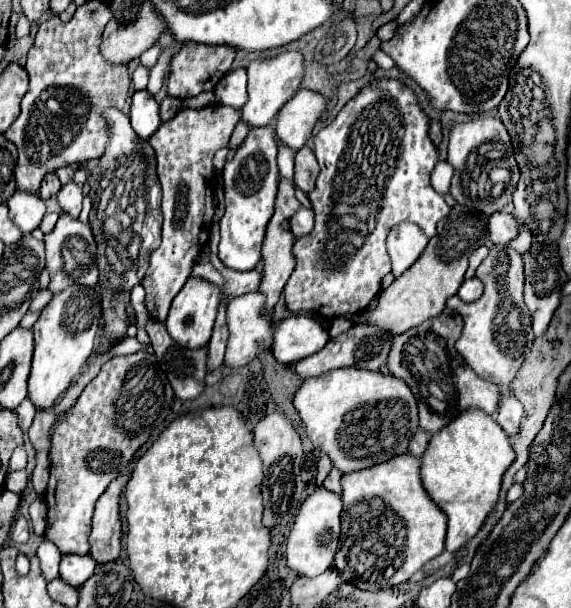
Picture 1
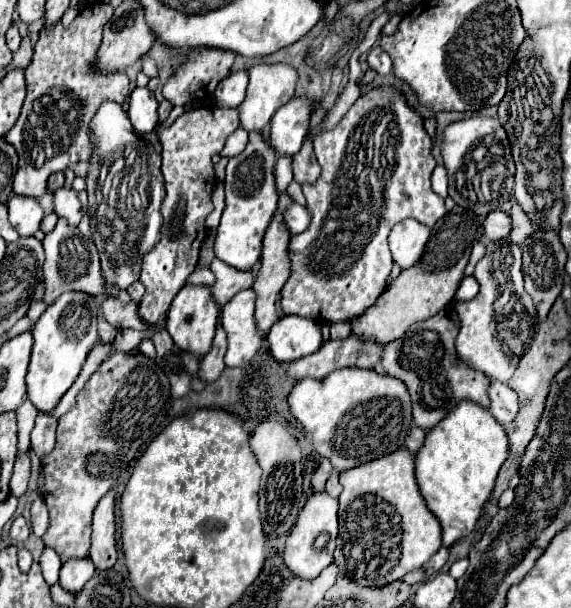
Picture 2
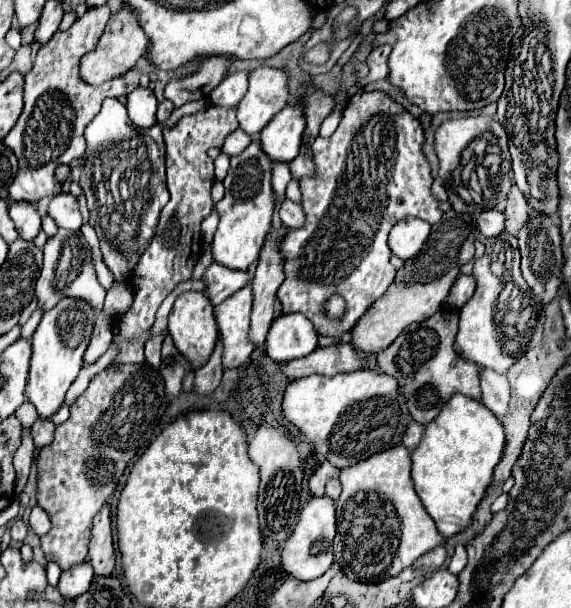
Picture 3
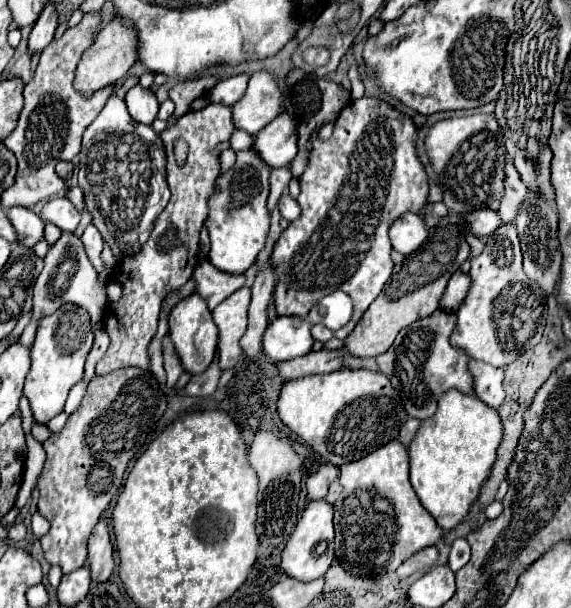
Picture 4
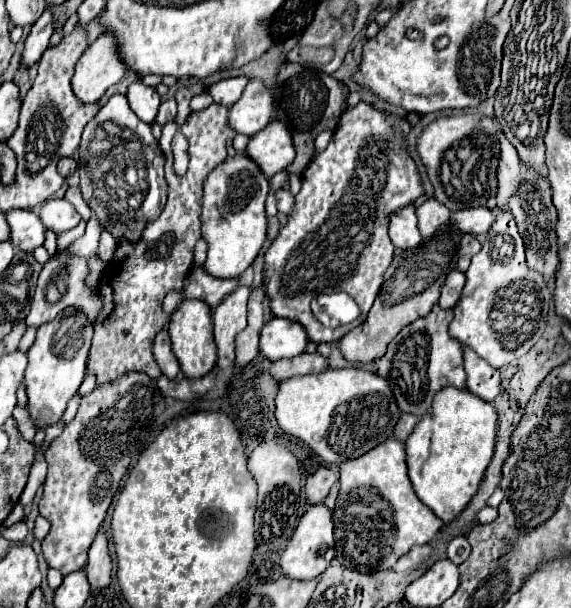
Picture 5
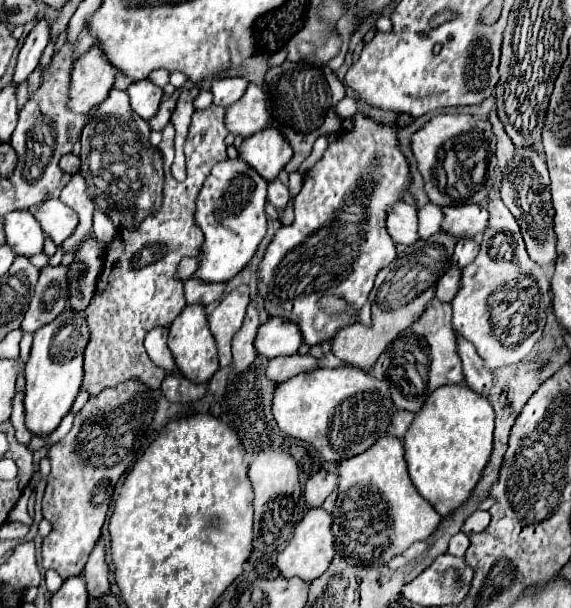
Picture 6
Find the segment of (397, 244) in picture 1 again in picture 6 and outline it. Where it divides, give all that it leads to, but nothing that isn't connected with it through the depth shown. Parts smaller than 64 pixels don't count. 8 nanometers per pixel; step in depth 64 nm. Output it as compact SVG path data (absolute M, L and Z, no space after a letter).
M398 202L388 210L388 218L386 218L386 228L388 234L392 236L392 240L396 244L404 244L404 246L412 246L418 242L418 218L416 218L416 208L406 204L406 202Z

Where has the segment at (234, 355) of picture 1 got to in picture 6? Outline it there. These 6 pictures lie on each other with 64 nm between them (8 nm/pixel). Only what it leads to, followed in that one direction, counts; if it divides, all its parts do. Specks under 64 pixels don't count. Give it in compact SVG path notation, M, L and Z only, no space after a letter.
M240 284L236 290L228 292L212 310L208 322L210 330L214 334L214 340L218 344L218 358L220 358L220 368L226 368L232 364L232 352L230 352L230 342L232 336L242 328L244 316L246 316L246 306L248 306L248 286Z

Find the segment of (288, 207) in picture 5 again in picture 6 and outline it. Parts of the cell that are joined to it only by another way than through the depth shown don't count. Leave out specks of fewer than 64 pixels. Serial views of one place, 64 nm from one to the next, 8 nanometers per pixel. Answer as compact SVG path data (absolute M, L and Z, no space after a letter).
M280 180L270 182L270 186L268 186L268 202L272 202L278 210L284 210L288 206L290 194L288 194L288 188Z

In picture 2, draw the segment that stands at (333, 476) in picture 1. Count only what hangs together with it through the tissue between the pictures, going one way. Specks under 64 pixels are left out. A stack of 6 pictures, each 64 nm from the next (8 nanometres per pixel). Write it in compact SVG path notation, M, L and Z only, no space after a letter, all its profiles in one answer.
M334 470L332 476L330 476L328 482L326 482L326 492L328 492L330 496L334 496L334 498L338 498L340 492L342 492L342 488L340 488L339 474L340 472L338 472L338 470Z

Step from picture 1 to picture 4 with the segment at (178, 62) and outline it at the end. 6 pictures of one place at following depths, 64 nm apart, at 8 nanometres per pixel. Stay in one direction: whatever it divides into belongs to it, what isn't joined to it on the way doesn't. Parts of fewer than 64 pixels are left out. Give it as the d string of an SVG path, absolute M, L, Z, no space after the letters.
M202 76L202 78L194 78L194 80L180 82L180 84L176 84L174 88L170 88L168 96L170 96L170 100L176 104L176 116L186 114L188 106L190 106L196 98L206 96L206 94L214 88L216 82L218 82L216 76Z

